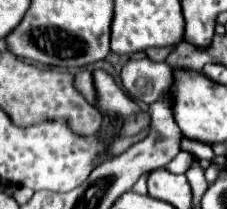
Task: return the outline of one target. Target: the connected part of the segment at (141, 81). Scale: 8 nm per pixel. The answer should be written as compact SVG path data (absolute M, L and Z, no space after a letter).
M128 59L122 67L120 79L126 93L134 101L150 105L170 91L174 83L174 71L166 63L156 63L150 59Z

